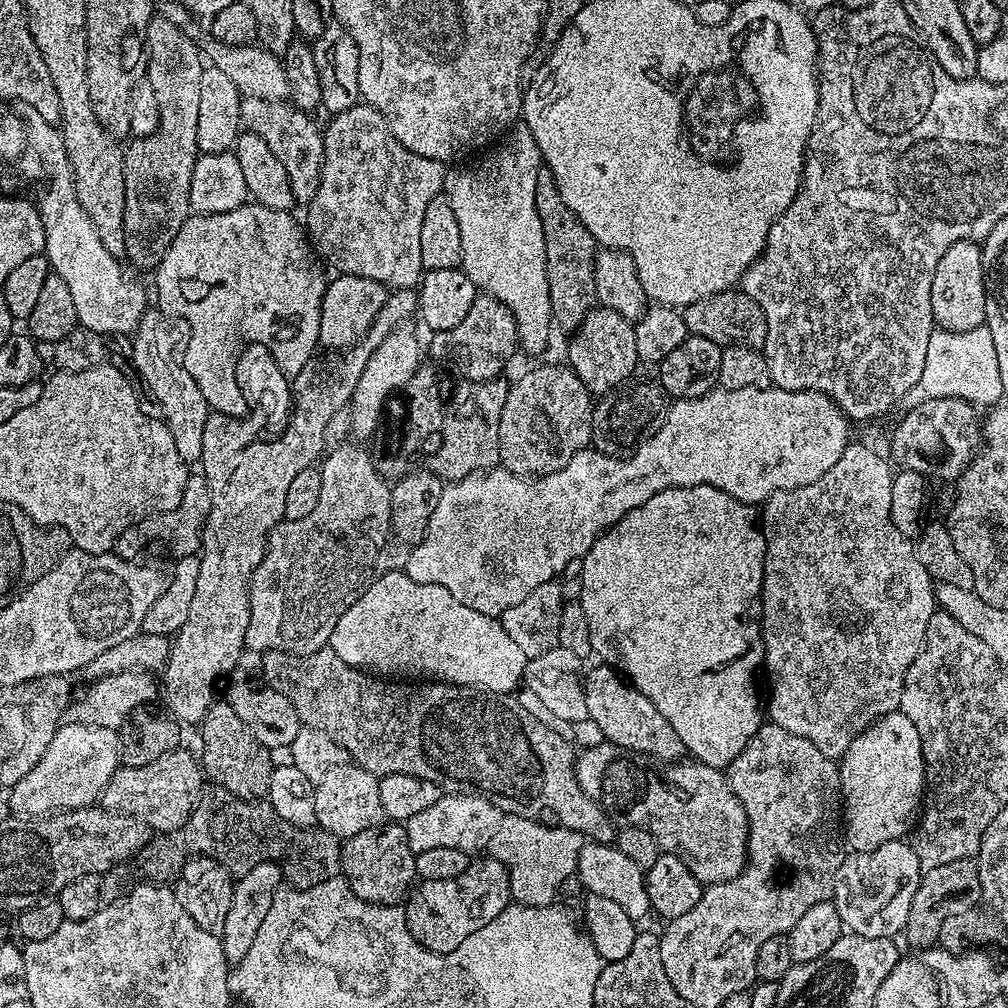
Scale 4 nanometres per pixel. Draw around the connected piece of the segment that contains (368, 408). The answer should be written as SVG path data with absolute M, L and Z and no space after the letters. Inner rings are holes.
M408 326L394 329L382 342L382 346L370 354L370 362L366 362L366 370L362 370L362 378L358 378L358 386L350 401L350 432L353 437L375 434L380 415L384 412L384 403L391 398L392 392L399 393L410 382L410 374L414 374L414 370L422 363L420 340L410 329Z

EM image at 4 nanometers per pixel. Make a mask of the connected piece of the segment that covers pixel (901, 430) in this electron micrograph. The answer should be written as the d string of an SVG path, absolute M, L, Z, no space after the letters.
M928 399L907 410L890 438L891 461L901 469L914 470L928 478L957 479L983 441L983 423L977 405L962 399Z

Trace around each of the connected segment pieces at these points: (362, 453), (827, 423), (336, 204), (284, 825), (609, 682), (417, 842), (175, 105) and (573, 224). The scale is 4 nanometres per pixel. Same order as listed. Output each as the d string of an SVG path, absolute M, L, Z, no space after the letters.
M343 442L337 445L336 448L331 449L323 457L322 463L319 465L319 470L320 477L322 478L322 494L318 494L318 506L314 506L314 510L310 510L310 514L306 514L306 518L298 518L297 520L283 519L279 524L274 526L274 530L268 535L268 548L264 551L262 562L249 583L250 626L248 627L244 643L251 651L253 648L257 654L265 652L287 652L294 656L305 656L311 652L317 652L320 648L327 648L330 634L334 634L334 626L338 626L338 618L342 618L344 611L374 581L382 578L387 572L397 571L401 567L402 552L400 556L399 550L401 551L401 549L392 535L392 490L389 481L378 474L375 459L371 455L368 457L366 449L359 448L358 445L350 444L350 442Z
M775 386L747 388L746 390L720 388L698 398L678 400L669 407L668 417L662 430L658 430L658 434L654 434L643 444L636 445L634 451L623 458L607 456L589 446L578 454L574 454L574 458L570 458L570 462L566 462L566 466L562 466L562 470L539 478L515 476L513 472L507 472L503 466L497 466L474 476L451 481L445 487L442 498L438 498L438 506L434 506L434 514L428 523L428 533L422 538L420 544L415 545L409 551L412 552L409 556L407 553L406 571L410 578L414 578L414 582L441 584L446 590L450 590L450 594L454 594L454 598L458 598L458 602L462 602L462 606L470 606L470 610L478 610L478 614L498 618L506 610L510 610L510 606L518 606L518 602L522 602L522 598L526 598L526 594L530 594L530 590L534 590L540 584L556 580L559 572L567 564L575 565L583 560L584 555L590 550L590 546L594 546L594 542L602 533L613 528L623 516L630 514L630 510L642 506L642 502L646 502L646 498L654 498L654 494L667 488L693 488L699 484L709 484L747 504L763 505L764 501L770 499L776 492L794 490L798 486L810 486L810 482L818 482L818 478L822 478L822 474L826 474L826 470L830 470L830 466L834 466L834 462L838 462L838 458L842 458L842 454L848 449L850 443L848 427L850 427L850 421L835 400L822 395L821 392L787 392L786 389Z
M355 104L350 110L335 113L323 129L324 159L314 198L307 201L306 232L310 243L325 265L333 264L337 273L370 278L389 290L416 288L425 271L422 266L422 217L430 198L444 190L445 165L434 158L422 158L406 150L390 130L386 118L369 104Z
M208 786L200 793L200 799L196 801L196 808L192 811L192 817L183 828L167 834L156 834L148 841L147 848L143 848L139 856L135 857L134 864L140 867L140 872L145 881L161 886L175 881L180 875L186 859L185 854L195 858L197 856L209 856L217 864L228 869L233 874L243 874L258 866L262 862L271 860L273 862L285 862L292 860L300 852L300 880L304 886L321 884L327 880L335 880L341 875L340 871L340 849L342 841L340 837L321 830L319 827L299 828L286 818L278 818L274 806L267 799L243 800L234 794L230 794L219 786Z
M600 662L597 668L583 673L584 693L586 694L586 710L588 719L598 722L605 741L614 746L627 748L629 752L640 752L650 756L657 762L675 762L685 755L678 734L674 734L674 726L658 714L658 706L646 698L615 668Z
M470 792L442 794L438 802L434 802L434 806L414 814L406 822L408 844L415 853L434 850L437 846L450 846L454 850L480 854L487 849L490 838L494 838L501 819L500 808L494 806L485 796Z
M153 15L152 21L144 35L146 45L146 81L153 87L155 101L158 102L160 121L156 132L148 136L133 139L132 145L124 148L124 185L126 186L126 210L124 211L124 251L128 256L127 263L136 268L155 270L162 262L166 250L170 250L170 242L182 230L188 220L190 209L190 178L194 170L194 162L198 155L196 139L198 138L198 89L202 82L206 64L198 45L186 38L177 26L166 19Z
M547 166L541 167L538 186L534 186L534 206L538 210L538 222L542 222L542 238L546 242L546 282L550 286L552 319L559 331L561 328L565 334L571 334L597 303L594 262L598 245L590 230L580 224L578 214L562 202L562 194L558 194L558 186Z

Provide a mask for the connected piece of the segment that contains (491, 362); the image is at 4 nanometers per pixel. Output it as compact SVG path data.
M477 294L474 306L470 306L470 314L466 314L459 326L454 326L454 330L435 333L431 339L431 359L461 381L482 382L503 377L504 367L511 362L512 355L518 352L516 323L510 310L502 306L498 298L487 294Z

